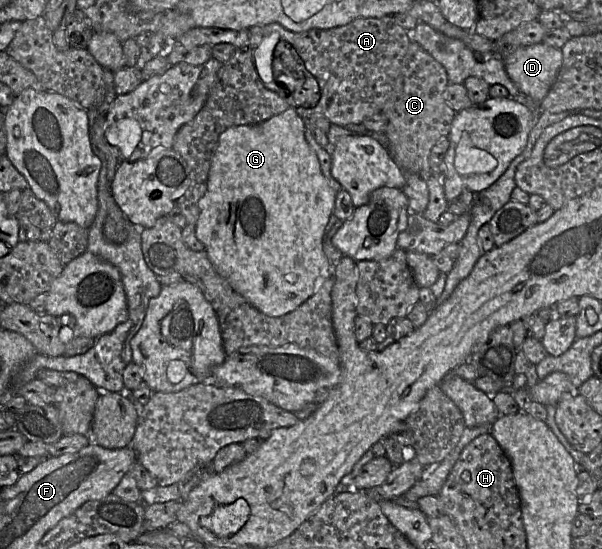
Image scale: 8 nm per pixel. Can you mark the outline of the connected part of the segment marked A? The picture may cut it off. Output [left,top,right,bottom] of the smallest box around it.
[247,16,410,126]

